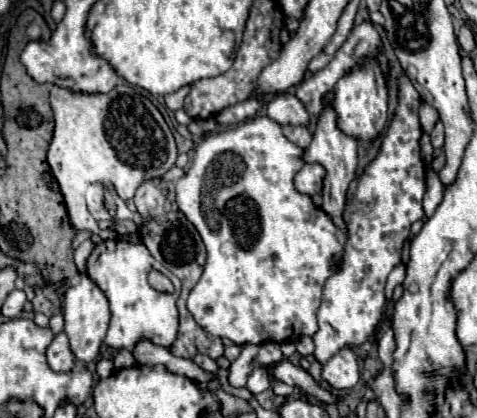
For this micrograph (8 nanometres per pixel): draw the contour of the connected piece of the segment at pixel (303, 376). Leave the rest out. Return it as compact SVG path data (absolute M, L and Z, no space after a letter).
M282 360L282 362L272 370L272 376L274 376L276 380L280 380L280 382L286 382L286 384L290 384L290 386L302 388L306 394L312 394L312 396L314 396L316 400L320 400L320 402L338 402L330 392L322 390L322 388L312 380L312 376L310 376L306 370L302 370L300 366L290 364L288 360Z

